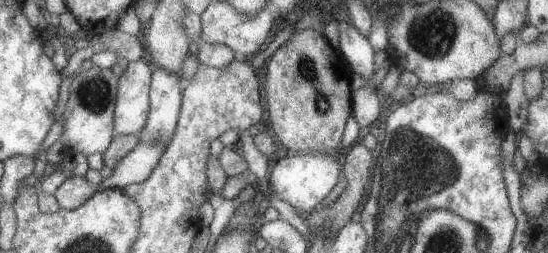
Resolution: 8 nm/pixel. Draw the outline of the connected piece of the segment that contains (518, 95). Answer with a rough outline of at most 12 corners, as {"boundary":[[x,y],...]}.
{"boundary":[[525,69],[514,74],[502,100],[517,135],[527,121]]}

